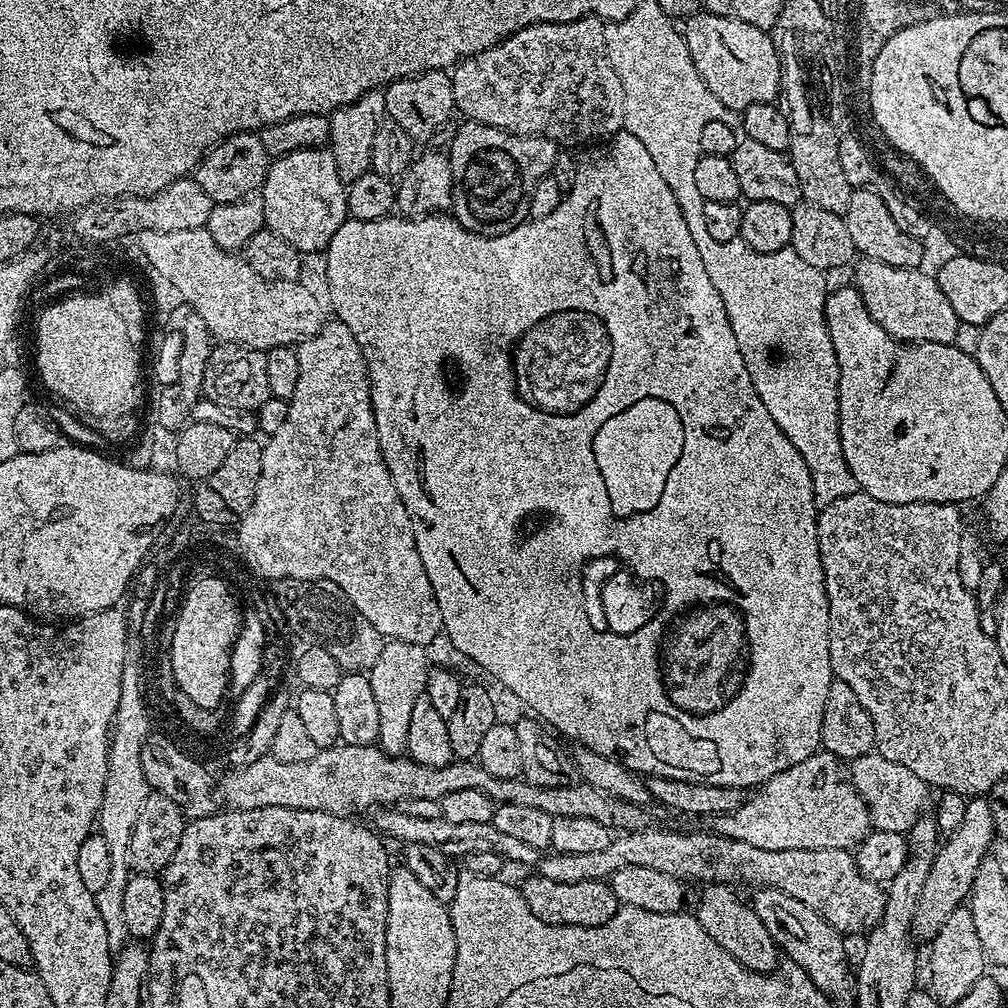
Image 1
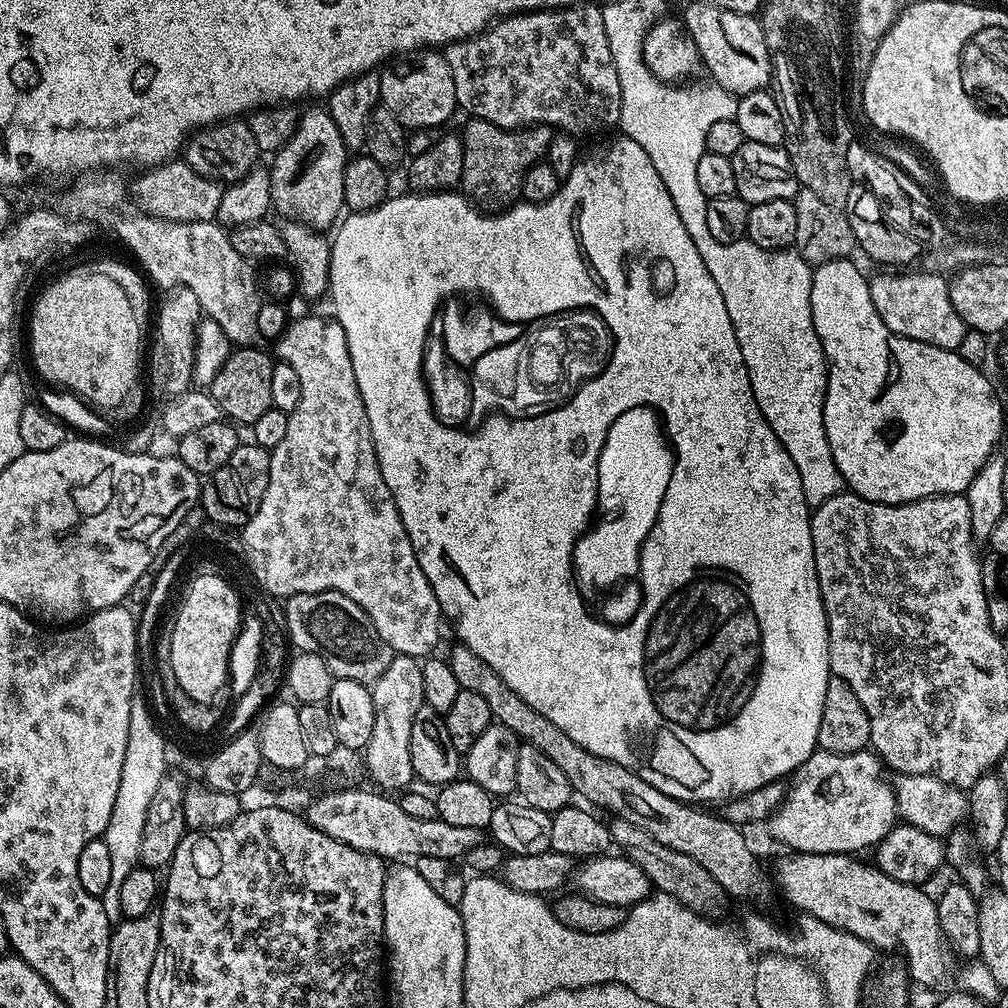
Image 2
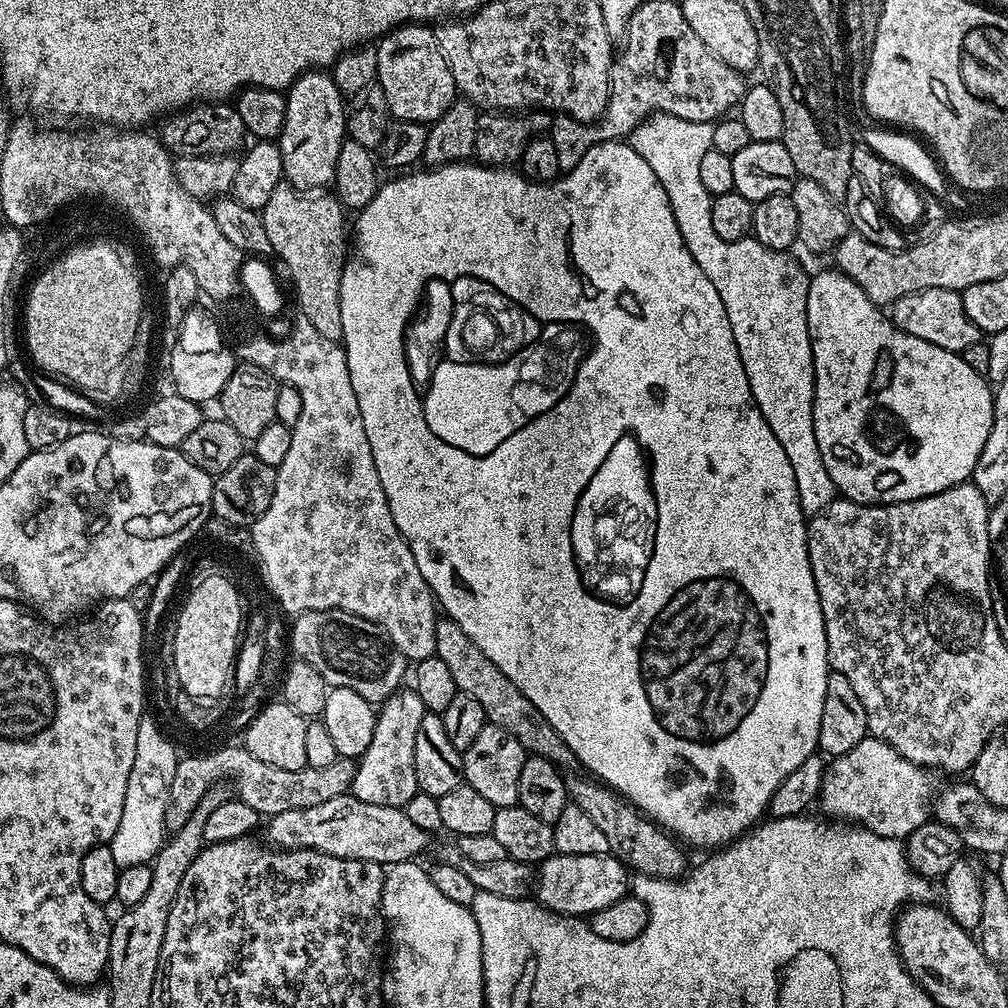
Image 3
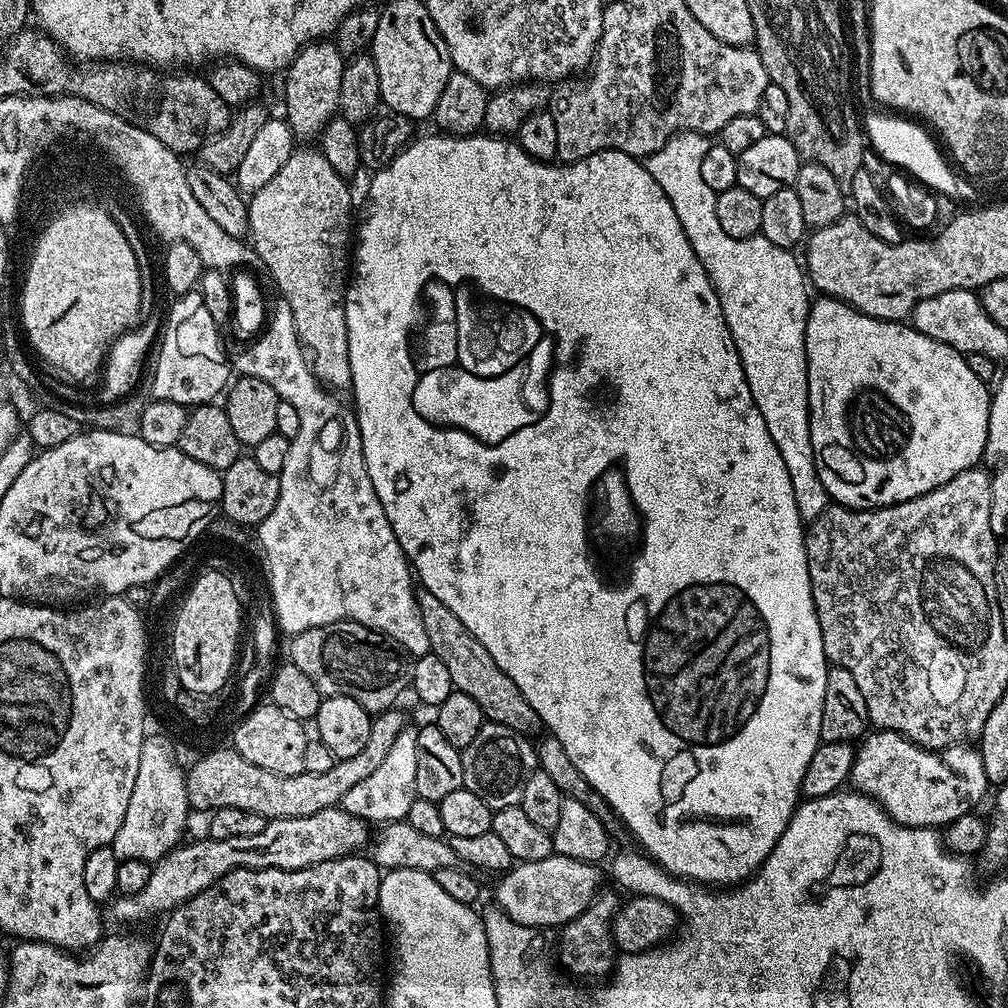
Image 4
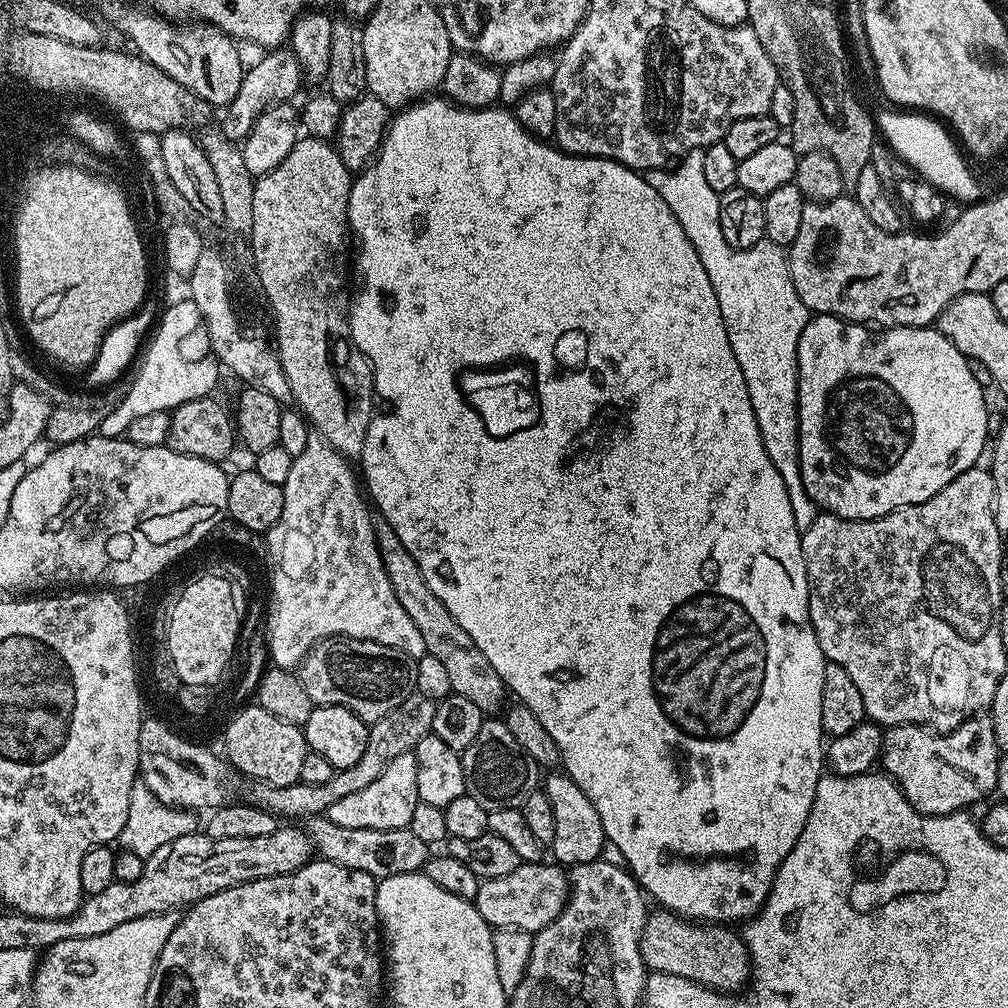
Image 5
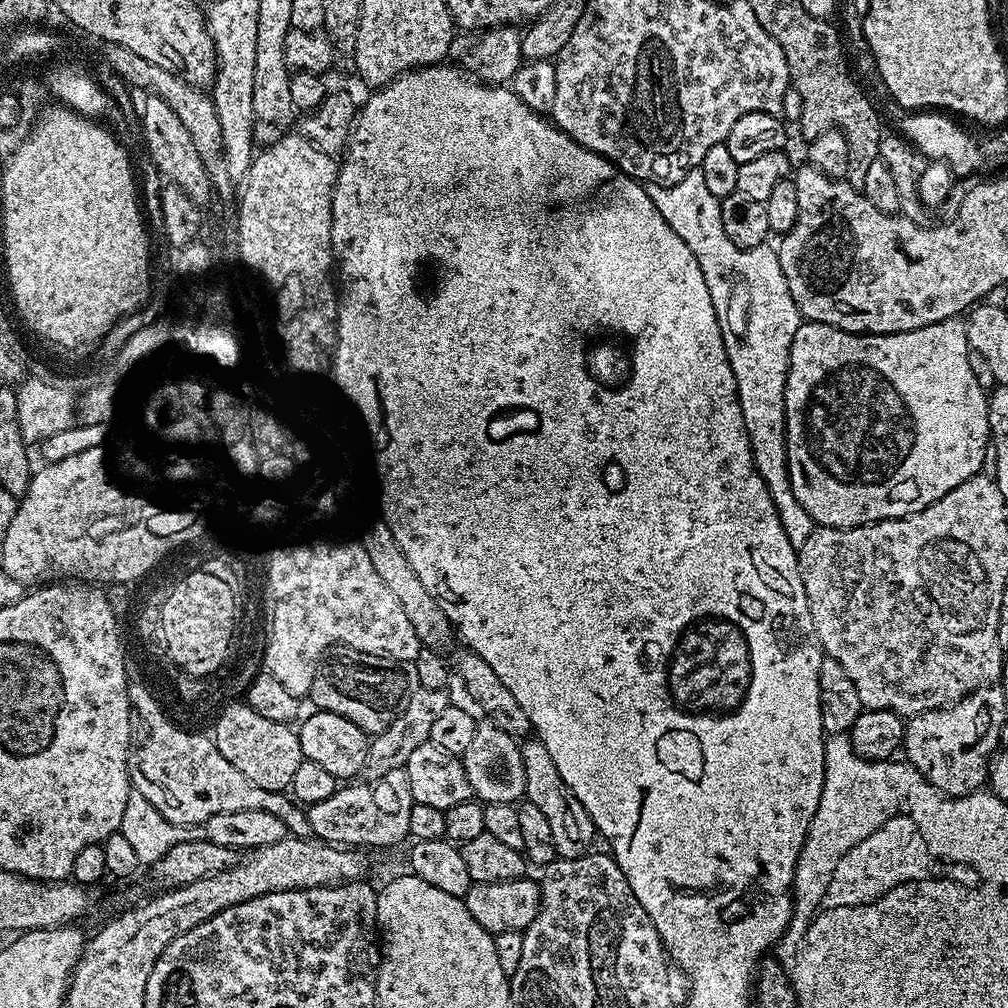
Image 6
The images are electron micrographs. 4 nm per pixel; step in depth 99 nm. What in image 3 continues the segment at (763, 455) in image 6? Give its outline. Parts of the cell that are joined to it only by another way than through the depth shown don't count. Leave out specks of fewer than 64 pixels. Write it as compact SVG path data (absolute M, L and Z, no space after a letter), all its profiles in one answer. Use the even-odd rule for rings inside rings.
M653 112L637 128L631 129L630 136L632 148L638 150L642 158L646 158L650 170L654 170L654 174L658 174L658 182L662 182L666 198L670 198L670 210L674 210L674 222L678 222L678 230L682 230L682 242L686 242L686 250L694 254L694 262L702 266L702 274L714 282L714 290L718 290L718 298L722 298L722 306L726 306L726 318L730 318L730 330L734 330L734 342L738 346L754 402L766 418L770 430L774 430L774 438L778 438L782 450L786 450L786 458L790 458L794 482L798 482L798 502L805 517L816 516L826 510L832 500L837 499L838 493L822 462L822 454L818 454L818 438L814 438L814 358L806 322L809 273L804 273L803 266L792 254L770 250L755 238L723 240L714 234L714 226L710 223L713 197L706 186L702 186L700 176L702 158L706 150L712 148L714 130L711 123L690 122L665 112Z

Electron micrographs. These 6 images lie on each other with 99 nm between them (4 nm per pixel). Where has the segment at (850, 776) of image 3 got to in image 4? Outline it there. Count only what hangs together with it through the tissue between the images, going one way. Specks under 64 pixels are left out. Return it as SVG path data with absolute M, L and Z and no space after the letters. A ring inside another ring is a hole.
M887 730L869 731L859 741L850 784L855 791L871 796L890 819L907 828L939 829L952 824L958 818L969 815L975 809L972 807L990 791L986 766L982 766L982 758L975 747L959 743L936 751L908 740L902 732Z

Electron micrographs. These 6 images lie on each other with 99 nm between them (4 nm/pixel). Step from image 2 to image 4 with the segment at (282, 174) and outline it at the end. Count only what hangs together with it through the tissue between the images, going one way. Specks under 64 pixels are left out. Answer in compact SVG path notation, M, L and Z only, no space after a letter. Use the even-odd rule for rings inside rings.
M331 39L316 40L307 44L289 63L284 76L284 112L296 138L319 137L324 127L338 112L338 94L342 90L342 74L346 58Z

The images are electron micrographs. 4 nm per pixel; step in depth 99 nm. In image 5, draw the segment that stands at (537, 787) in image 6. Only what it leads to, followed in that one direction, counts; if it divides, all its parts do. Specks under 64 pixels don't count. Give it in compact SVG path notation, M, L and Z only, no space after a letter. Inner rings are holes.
M552 770L543 777L542 790L546 798L550 798L550 806L554 810L554 842L550 846L551 859L561 866L571 866L582 862L594 862L605 855L606 837L602 818L598 818L598 810L594 810L594 802L578 790L575 782L563 771Z

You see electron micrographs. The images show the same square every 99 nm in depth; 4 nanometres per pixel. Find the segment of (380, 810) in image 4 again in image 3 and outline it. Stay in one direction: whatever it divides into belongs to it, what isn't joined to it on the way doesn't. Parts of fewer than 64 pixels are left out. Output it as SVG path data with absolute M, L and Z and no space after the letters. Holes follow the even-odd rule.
M397 690L379 705L374 738L370 738L366 754L359 757L351 795L362 802L374 802L374 806L391 808L403 808L410 798L414 798L414 794L420 791L418 774L414 770L414 738L418 738L418 726L424 714L422 698L411 690Z

